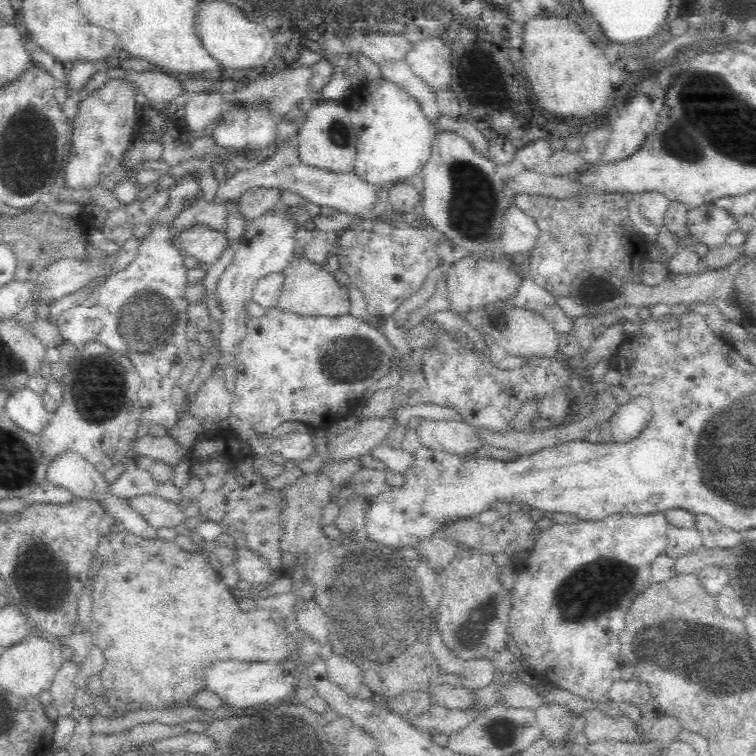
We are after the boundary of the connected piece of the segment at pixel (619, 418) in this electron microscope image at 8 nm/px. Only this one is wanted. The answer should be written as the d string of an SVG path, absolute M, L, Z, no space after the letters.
M646 396L627 398L626 401L616 400L618 410L611 415L612 442L630 442L636 438L653 415L651 401Z

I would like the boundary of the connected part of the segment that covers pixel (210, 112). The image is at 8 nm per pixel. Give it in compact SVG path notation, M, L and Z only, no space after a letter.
M217 91L209 93L194 93L187 96L184 106L185 131L190 131L194 136L200 134L206 126L212 124L218 116L222 106L222 93Z

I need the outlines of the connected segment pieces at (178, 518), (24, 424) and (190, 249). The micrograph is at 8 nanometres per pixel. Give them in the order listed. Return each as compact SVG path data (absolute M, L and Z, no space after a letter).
M158 494L137 495L129 499L132 506L139 510L149 520L152 527L175 528L184 523L186 513L172 501L168 501Z
M29 388L19 391L7 399L5 410L18 428L36 437L52 422L52 418L46 412L41 396Z
M192 225L183 230L177 235L176 242L184 256L192 256L208 267L213 265L229 246L225 232L206 225Z

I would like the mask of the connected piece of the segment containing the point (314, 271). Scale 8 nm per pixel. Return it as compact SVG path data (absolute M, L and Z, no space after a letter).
M299 258L283 270L286 282L283 284L276 308L286 310L299 315L326 315L327 317L338 317L350 312L350 303L347 289L340 286L334 279L333 273L328 272L323 265L317 265L312 261Z

